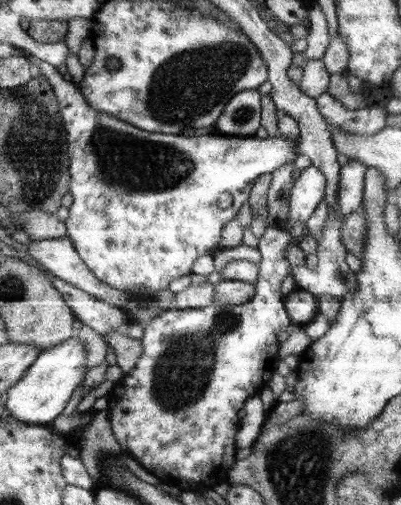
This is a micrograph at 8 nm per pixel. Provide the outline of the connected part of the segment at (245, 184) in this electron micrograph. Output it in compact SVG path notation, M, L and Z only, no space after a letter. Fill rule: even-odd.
M29 57L28 61L35 68L39 75L45 77L48 83L52 86L53 93L56 94L57 102L60 103L60 114L63 115L63 125L67 133L67 143L69 144L69 157L71 164L69 166L69 173L72 174L72 182L69 185L69 193L73 197L73 204L69 207L69 215L66 219L68 238L73 242L77 253L94 273L99 281L109 284L116 290L126 291L131 287L141 288L147 287L155 291L168 289L170 281L183 277L184 275L191 274L191 267L195 263L195 259L202 255L209 254L213 247L218 247L218 243L222 240L224 227L229 221L235 219L240 207L248 202L250 192L253 188L255 179L259 175L265 173L275 172L276 169L283 167L290 161L298 157L298 141L277 135L275 137L267 136L265 139L255 136L229 136L223 135L218 132L212 132L208 135L194 135L192 137L185 137L182 134L163 134L163 133L150 133L143 129L111 117L103 111L93 109L93 106L88 104L88 99L81 93L79 87L75 86L71 80L67 80L65 75L61 75L58 69L37 59L37 57ZM223 193L229 193L233 198L233 204L226 209L221 209L217 206L217 200Z

